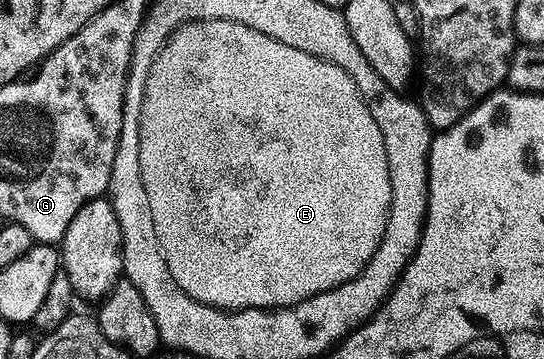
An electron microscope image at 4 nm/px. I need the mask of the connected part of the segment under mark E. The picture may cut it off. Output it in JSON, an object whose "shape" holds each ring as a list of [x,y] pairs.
{"shape":[[[196,19],[193,23],[184,23],[167,39],[160,53],[155,55],[154,64],[148,73],[148,81],[144,89],[144,101],[140,109],[140,177],[144,181],[144,190],[148,192],[148,205],[152,208],[152,221],[156,225],[156,241],[160,241],[160,249],[164,253],[164,261],[168,265],[168,273],[172,273],[172,281],[188,293],[197,303],[216,307],[224,311],[244,311],[247,309],[277,309],[295,307],[300,301],[316,297],[328,289],[336,289],[348,281],[352,281],[368,265],[368,261],[376,253],[380,241],[384,237],[386,222],[390,216],[390,170],[388,157],[384,149],[384,137],[380,133],[380,125],[368,113],[368,105],[360,97],[352,77],[340,69],[340,65],[332,65],[320,57],[312,57],[312,53],[304,53],[300,49],[292,49],[292,45],[284,45],[284,41],[276,41],[256,29],[236,21],[223,19]]]}

